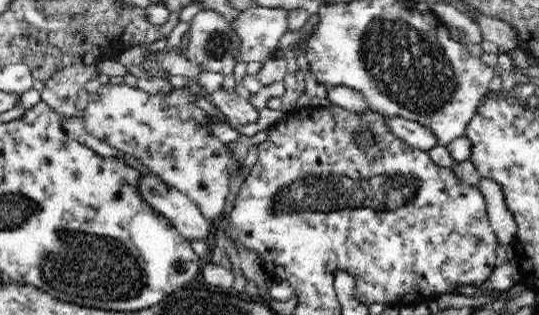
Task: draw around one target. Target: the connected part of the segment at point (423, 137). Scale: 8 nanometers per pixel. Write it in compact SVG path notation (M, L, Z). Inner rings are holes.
M395 116L395 118L387 117L387 122L392 132L394 132L395 137L406 141L407 144L415 149L428 151L434 146L437 146L437 139L427 126L399 116Z

